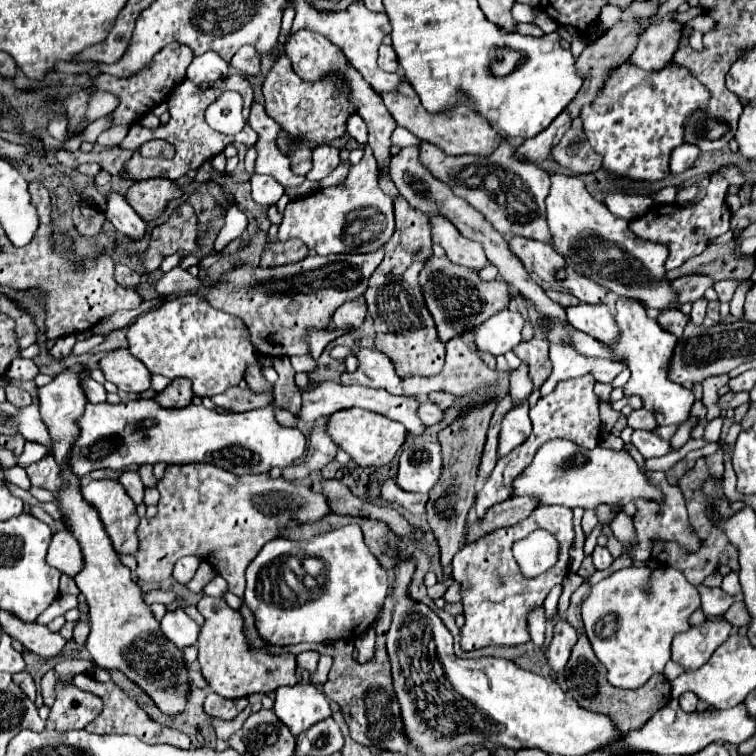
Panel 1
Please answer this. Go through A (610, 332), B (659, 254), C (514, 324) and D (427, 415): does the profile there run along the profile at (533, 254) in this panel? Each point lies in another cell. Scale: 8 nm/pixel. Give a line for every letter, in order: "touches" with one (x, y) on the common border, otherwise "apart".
A: touches (594, 303)
B: touches (592, 280)
C: apart
D: apart

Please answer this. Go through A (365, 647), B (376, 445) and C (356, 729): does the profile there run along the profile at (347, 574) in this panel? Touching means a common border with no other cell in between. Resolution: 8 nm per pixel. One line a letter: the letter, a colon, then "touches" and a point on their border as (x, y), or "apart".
A: touches (363, 631)
B: apart
C: touches (378, 614)

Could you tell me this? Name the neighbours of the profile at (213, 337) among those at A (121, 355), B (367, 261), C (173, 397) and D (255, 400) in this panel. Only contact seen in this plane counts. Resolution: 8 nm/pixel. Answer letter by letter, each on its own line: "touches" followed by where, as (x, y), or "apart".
A: touches (139, 360)
B: touches (236, 317)
C: touches (188, 381)
D: touches (224, 390)

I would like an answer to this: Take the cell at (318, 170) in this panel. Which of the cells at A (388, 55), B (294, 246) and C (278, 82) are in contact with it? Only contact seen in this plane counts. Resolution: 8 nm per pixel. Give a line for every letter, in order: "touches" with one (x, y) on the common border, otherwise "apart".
A: apart
B: apart
C: touches (319, 144)

